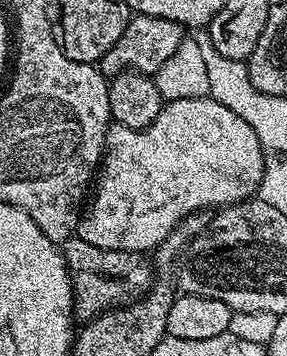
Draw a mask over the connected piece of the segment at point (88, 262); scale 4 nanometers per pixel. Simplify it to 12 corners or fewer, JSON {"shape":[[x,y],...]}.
{"shape":[[63,242],[74,317],[87,323],[154,284],[149,258]]}

